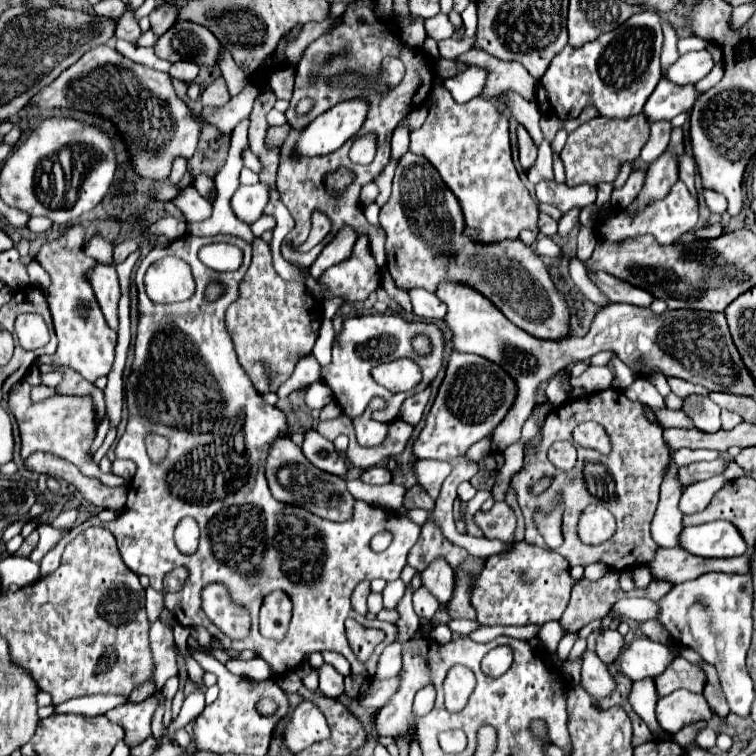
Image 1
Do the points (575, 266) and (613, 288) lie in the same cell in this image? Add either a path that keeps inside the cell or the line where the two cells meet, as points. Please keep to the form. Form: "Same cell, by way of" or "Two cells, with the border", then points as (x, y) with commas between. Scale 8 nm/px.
Two cells, with the border (589, 274), (591, 281), (606, 295), (606, 298), (608, 298), (610, 304)

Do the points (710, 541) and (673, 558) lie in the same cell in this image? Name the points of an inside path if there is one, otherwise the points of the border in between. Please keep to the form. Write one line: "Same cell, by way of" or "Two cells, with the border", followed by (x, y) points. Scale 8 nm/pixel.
Two cells, with the border (680, 548), (686, 549), (689, 553), (693, 553), (693, 555), (710, 558), (738, 557), (744, 555), (746, 552), (749, 551)

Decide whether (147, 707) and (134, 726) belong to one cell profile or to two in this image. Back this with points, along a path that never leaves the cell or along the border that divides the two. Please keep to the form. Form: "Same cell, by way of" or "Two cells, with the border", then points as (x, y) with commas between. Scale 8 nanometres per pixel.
Same cell, by way of (143, 718)

